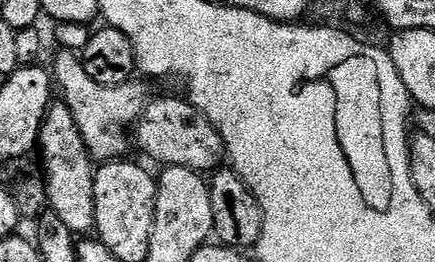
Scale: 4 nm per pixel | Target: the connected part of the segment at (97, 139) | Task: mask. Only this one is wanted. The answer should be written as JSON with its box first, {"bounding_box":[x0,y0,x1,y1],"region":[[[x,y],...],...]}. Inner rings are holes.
{"bounding_box":[53,49,149,163],"region":[[[60,49],[55,58],[53,78],[57,90],[63,93],[62,101],[70,107],[81,132],[88,152],[96,163],[114,162],[122,159],[127,150],[129,131],[138,123],[143,110],[147,107],[149,93],[139,80],[132,80],[124,86],[106,86],[97,84],[85,72],[82,57],[74,50]],[[128,129],[128,130],[127,130]]]}

